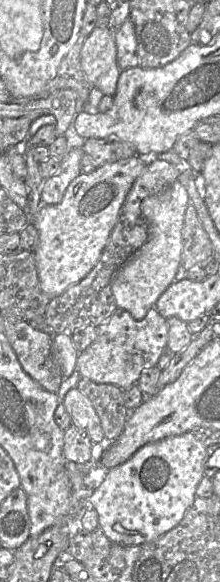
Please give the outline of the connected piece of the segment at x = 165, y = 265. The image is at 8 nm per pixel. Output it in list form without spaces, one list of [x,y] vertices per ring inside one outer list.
[[[178,180],[141,203],[148,240],[118,269],[111,283],[116,306],[128,311],[136,320],[143,319],[160,295],[175,281],[181,265],[182,228],[189,203],[188,192]]]

